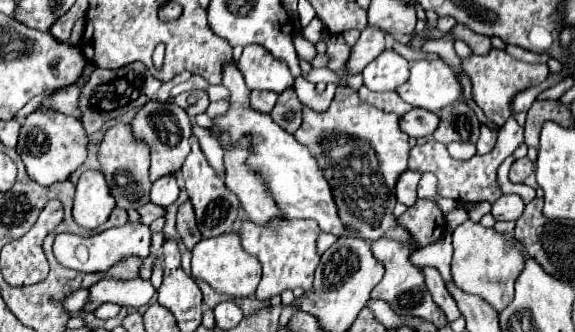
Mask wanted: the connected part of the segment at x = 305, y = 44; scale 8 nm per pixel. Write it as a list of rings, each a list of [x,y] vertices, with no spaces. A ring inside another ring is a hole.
[[[293,35],[293,45],[295,45],[297,55],[299,55],[299,57],[303,55],[305,61],[311,61],[311,59],[317,55],[317,53],[315,53],[315,45],[309,43],[309,41],[305,41],[305,39],[299,37],[299,35]]]

